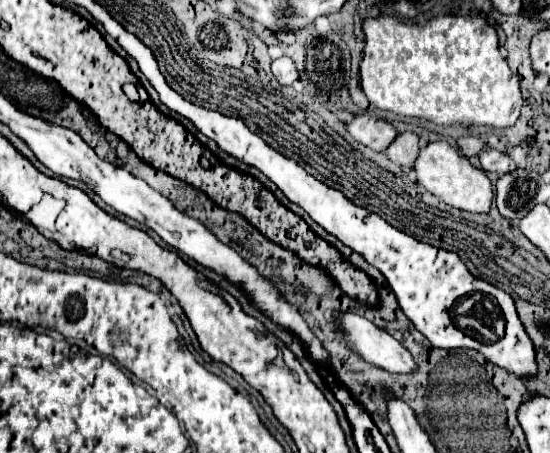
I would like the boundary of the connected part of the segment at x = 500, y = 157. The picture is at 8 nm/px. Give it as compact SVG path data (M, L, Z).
M486 146L486 150L482 150L482 154L478 154L478 158L480 158L480 164L486 172L506 174L506 172L512 172L516 168L516 164L512 162L512 158L508 154L498 152L494 148L488 148L488 146Z

